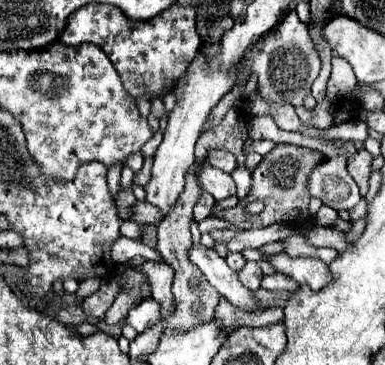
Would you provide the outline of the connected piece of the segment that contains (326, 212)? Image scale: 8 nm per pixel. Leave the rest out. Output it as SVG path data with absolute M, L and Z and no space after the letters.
M323 205L315 215L315 224L318 226L331 226L338 219L338 212L331 207Z

